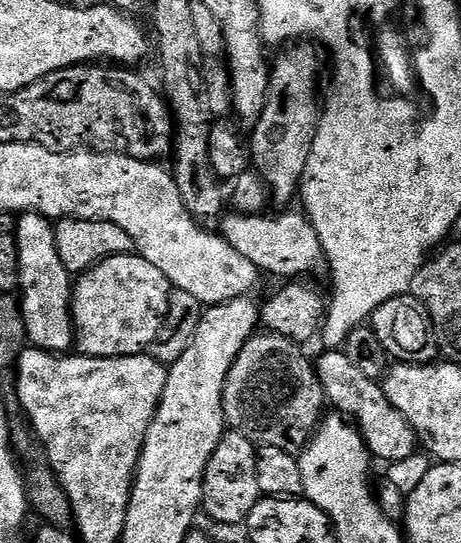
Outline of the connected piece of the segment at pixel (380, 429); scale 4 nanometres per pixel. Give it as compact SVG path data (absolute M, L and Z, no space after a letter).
M330 347L316 357L316 372L322 392L326 394L327 402L335 405L341 416L349 419L362 434L366 449L371 458L382 461L406 461L414 453L414 448L419 448L420 438L414 428L392 407L388 395L382 390L381 384L368 375L363 375L353 363L348 360L348 355L341 348Z

